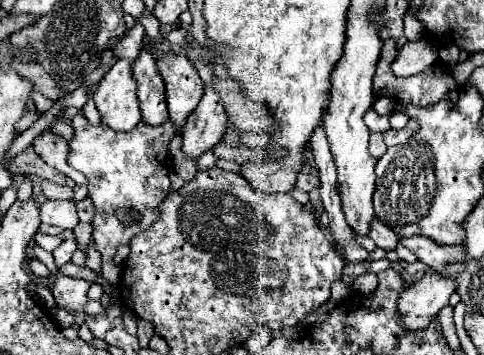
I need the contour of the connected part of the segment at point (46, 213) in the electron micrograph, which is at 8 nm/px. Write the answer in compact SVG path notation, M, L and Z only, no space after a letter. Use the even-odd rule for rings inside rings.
M45 200L39 208L41 214L41 222L49 224L49 226L61 226L65 230L73 230L79 222L77 218L77 210L75 210L75 202L65 200L65 202L57 202L57 200Z

